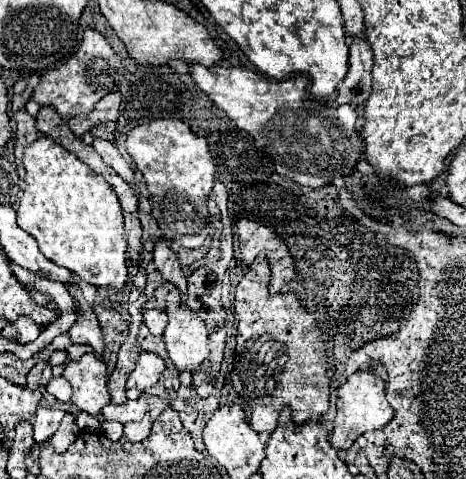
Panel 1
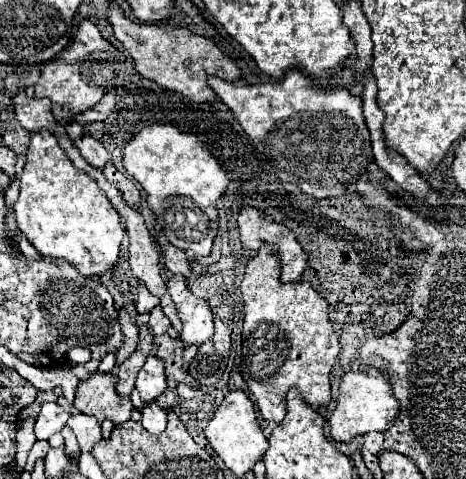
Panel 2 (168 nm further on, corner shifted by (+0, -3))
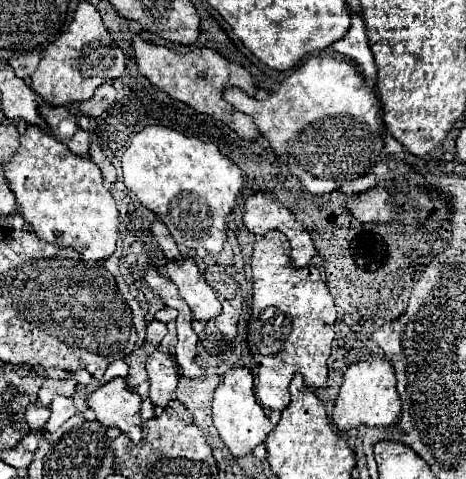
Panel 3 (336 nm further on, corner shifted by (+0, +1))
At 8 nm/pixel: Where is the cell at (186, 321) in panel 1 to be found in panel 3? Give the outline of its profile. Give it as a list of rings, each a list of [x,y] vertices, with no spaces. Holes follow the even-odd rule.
[[[191,257],[179,259],[179,261],[169,261],[167,273],[169,273],[169,279],[177,285],[181,297],[191,307],[195,319],[209,321],[211,317],[221,313],[221,303],[219,303],[215,291],[207,285],[197,263]]]

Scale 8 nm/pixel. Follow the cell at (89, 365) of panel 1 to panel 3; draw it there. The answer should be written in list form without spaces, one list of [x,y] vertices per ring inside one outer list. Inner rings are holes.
[[[113,379],[87,397],[89,407],[95,411],[99,423],[107,427],[119,427],[133,443],[141,443],[141,403],[143,399],[129,391],[125,379]]]

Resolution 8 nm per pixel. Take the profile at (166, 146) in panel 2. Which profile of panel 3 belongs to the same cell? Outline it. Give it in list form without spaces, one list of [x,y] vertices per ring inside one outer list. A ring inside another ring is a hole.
[[[161,125],[145,127],[133,137],[121,159],[121,169],[127,189],[137,195],[141,205],[161,217],[179,245],[205,247],[209,253],[223,249],[225,223],[243,187],[243,177],[231,159],[221,157],[213,143],[203,143]]]

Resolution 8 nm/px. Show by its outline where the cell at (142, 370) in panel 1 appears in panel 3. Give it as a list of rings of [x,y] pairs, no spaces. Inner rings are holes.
[[[155,351],[147,361],[147,373],[151,383],[149,399],[153,401],[153,405],[163,409],[175,397],[175,389],[179,383],[179,365],[175,361],[173,367],[173,361],[175,359],[171,359],[171,355],[165,351]]]

